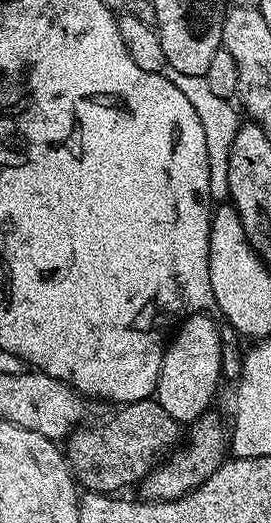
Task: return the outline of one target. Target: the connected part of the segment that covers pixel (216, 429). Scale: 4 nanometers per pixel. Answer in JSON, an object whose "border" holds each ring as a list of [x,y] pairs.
{"border":[[[202,416],[192,423],[187,430],[189,446],[182,445],[180,449],[173,452],[178,454],[170,453],[169,462],[162,461],[154,466],[152,472],[140,483],[139,490],[145,493],[142,495],[146,499],[172,502],[174,498],[182,498],[189,490],[204,484],[221,467],[221,463],[226,461],[227,451],[231,446],[226,427],[224,430],[219,419],[209,417]]]}

